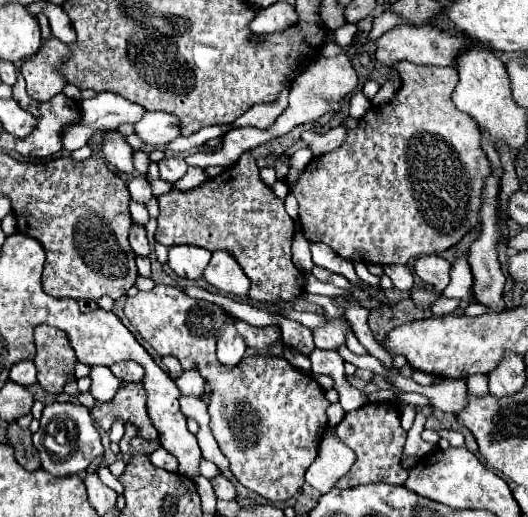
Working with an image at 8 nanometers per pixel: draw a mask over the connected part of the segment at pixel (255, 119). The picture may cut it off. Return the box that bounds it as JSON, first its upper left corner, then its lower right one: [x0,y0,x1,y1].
[231,86,289,128]

